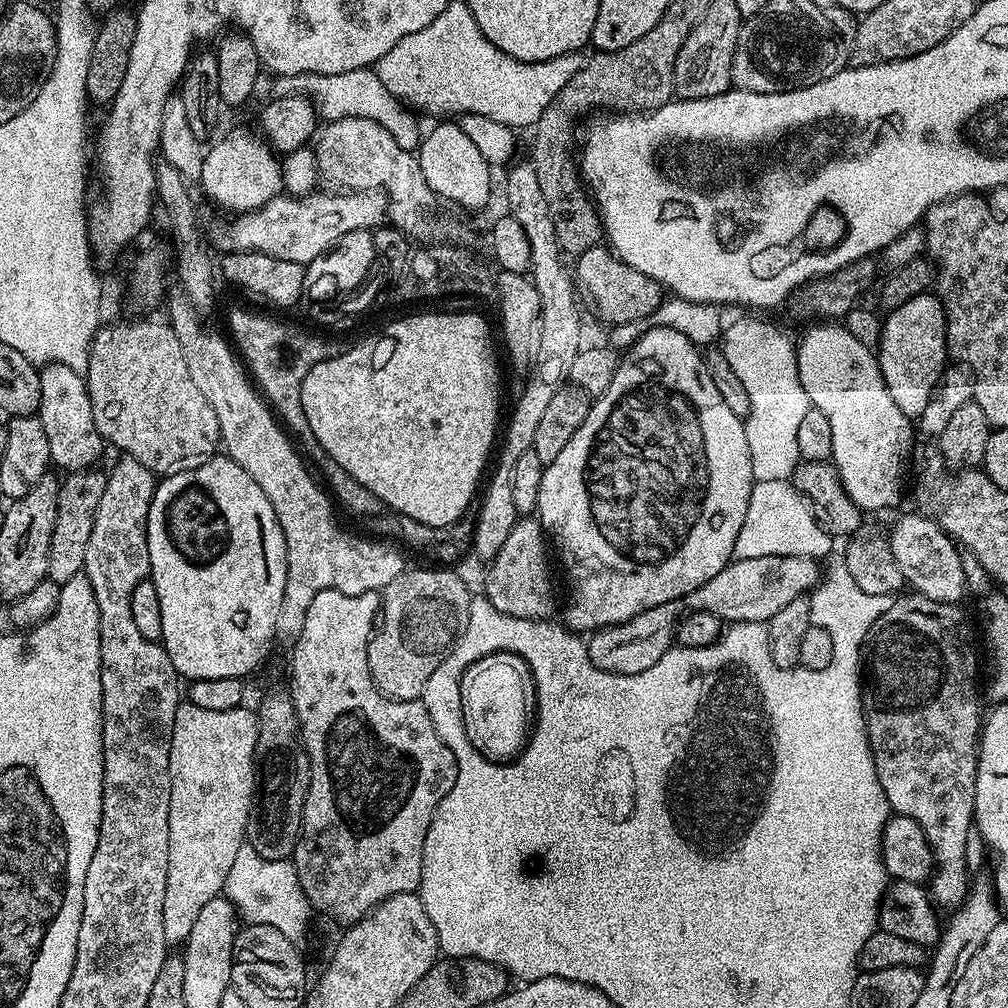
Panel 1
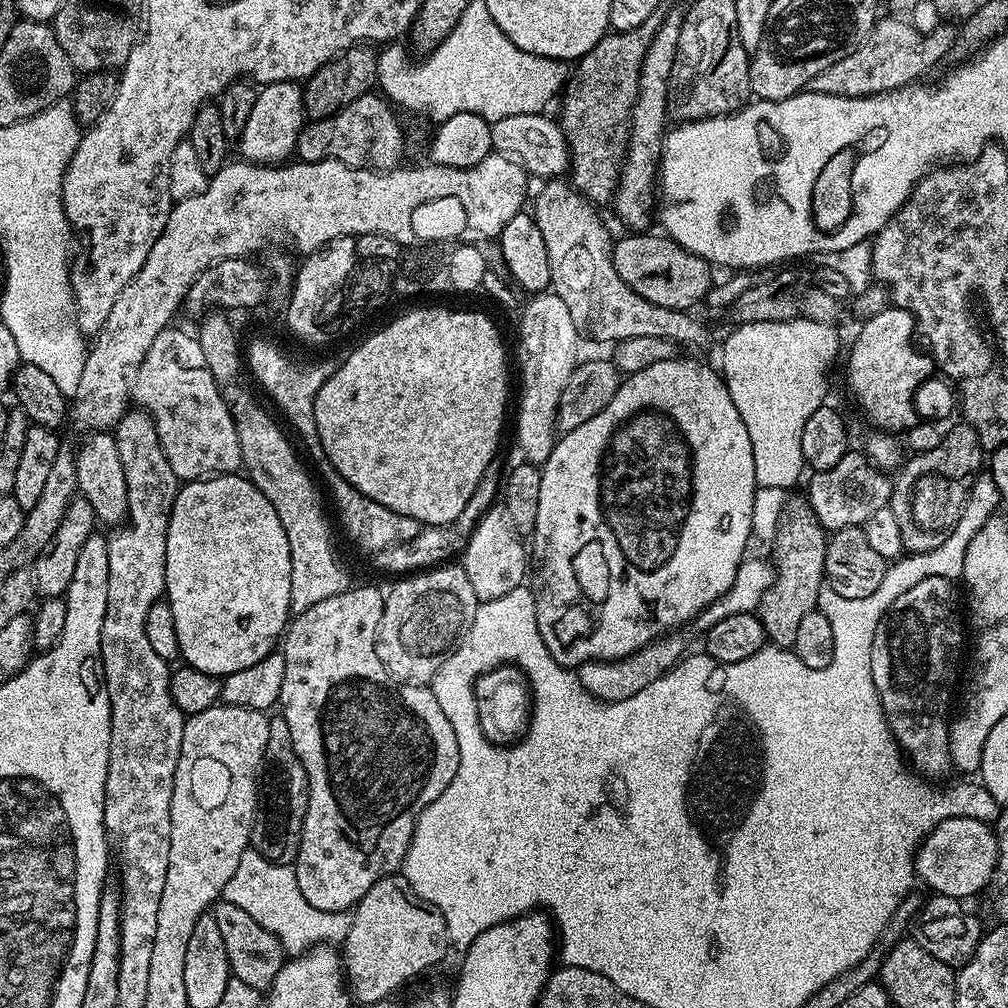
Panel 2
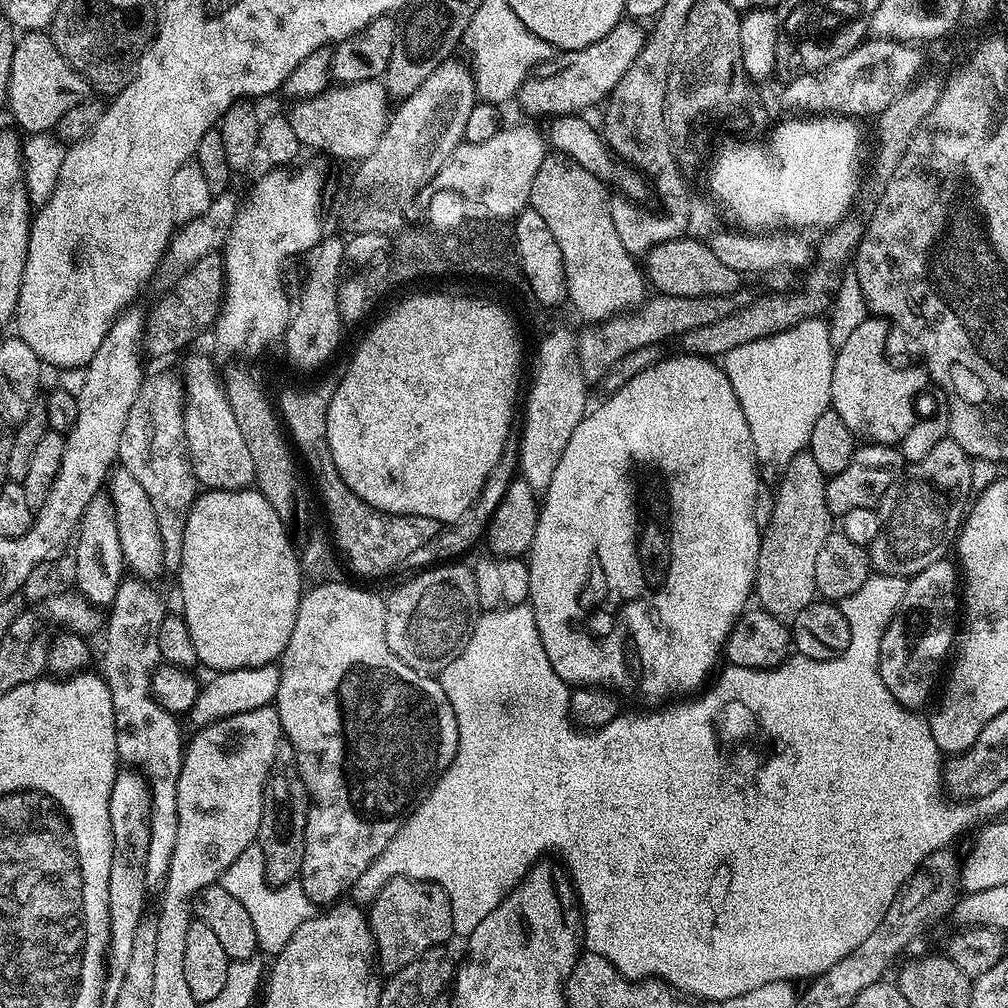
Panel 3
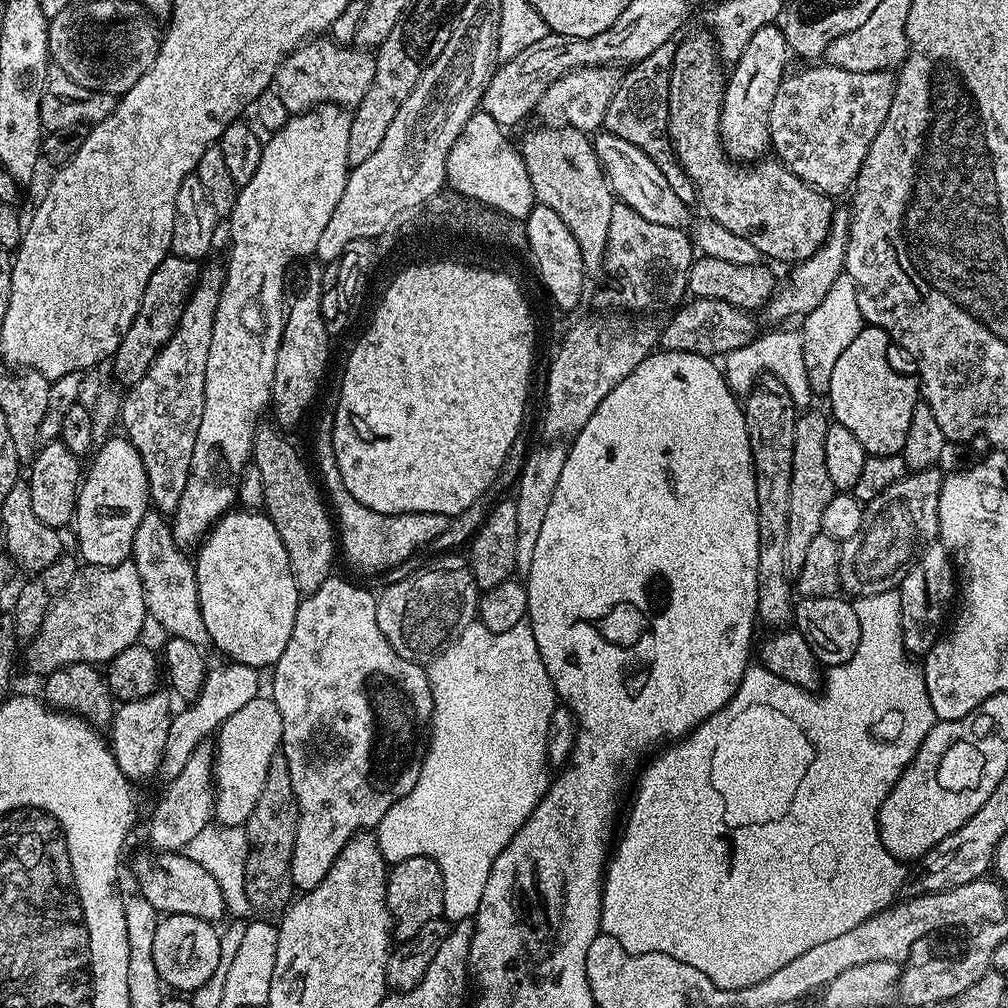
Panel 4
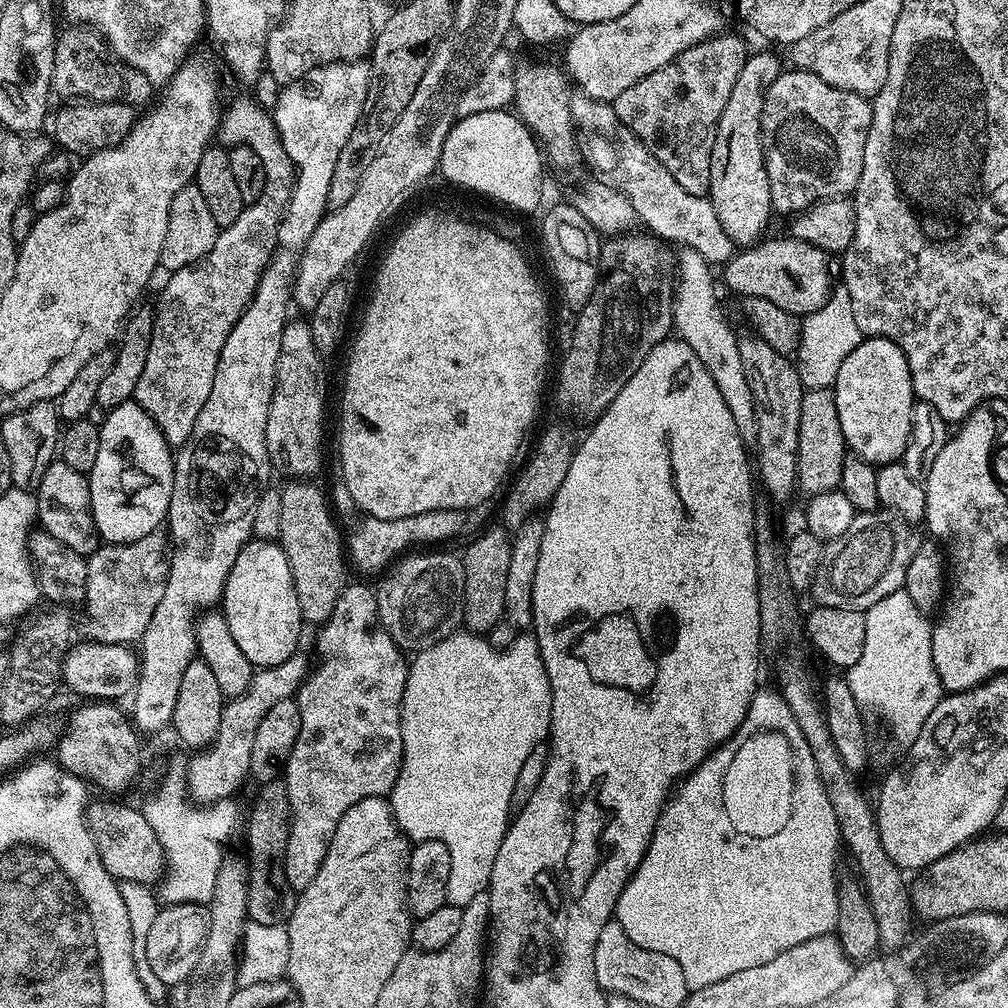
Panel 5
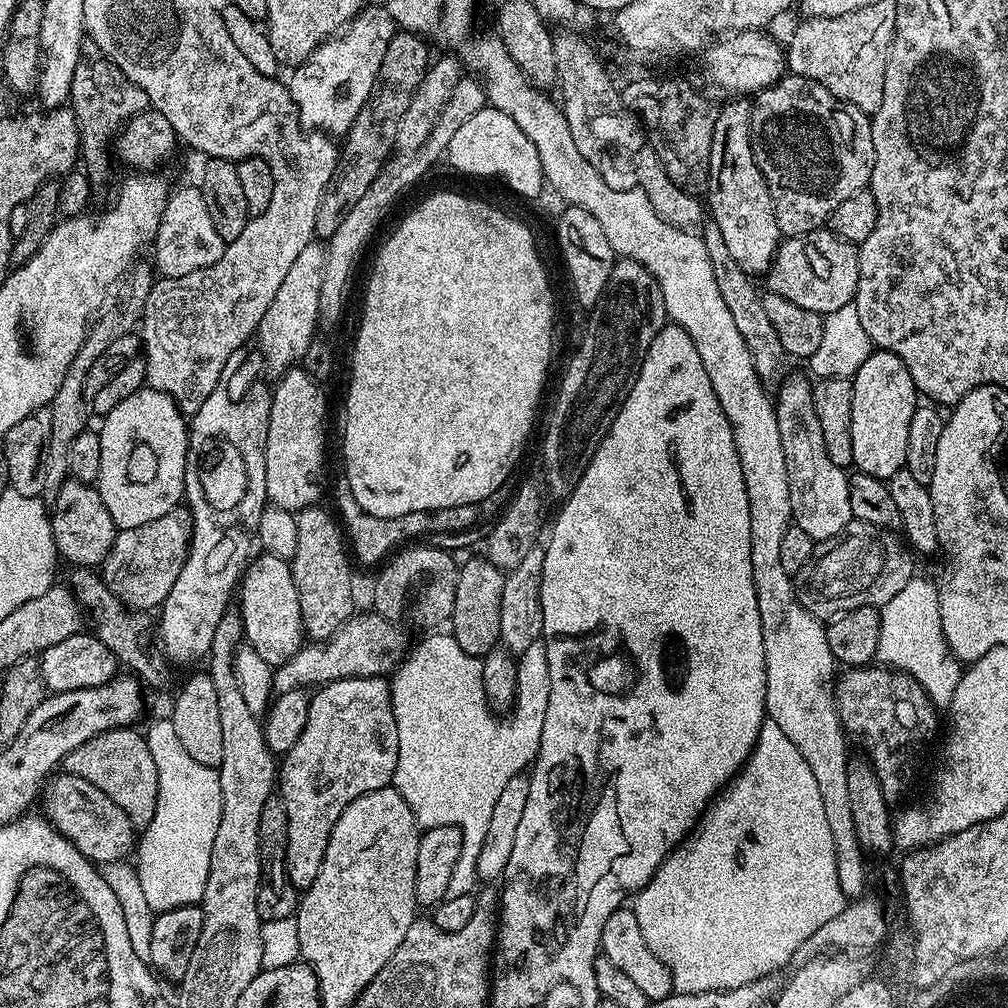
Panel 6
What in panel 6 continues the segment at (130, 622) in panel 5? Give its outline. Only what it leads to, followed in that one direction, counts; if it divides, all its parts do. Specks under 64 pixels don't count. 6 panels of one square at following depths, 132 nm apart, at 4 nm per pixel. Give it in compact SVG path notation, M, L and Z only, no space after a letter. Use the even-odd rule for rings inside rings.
M184 506L154 518L142 526L121 528L114 538L114 546L102 565L104 584L128 610L156 610L163 604L170 586L182 574L192 541L192 518Z

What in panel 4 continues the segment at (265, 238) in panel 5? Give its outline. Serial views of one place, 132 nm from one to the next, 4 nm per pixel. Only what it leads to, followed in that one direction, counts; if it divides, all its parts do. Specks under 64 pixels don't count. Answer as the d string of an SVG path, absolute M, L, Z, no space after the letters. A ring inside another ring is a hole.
M205 267L201 271L200 280L184 303L182 318L176 323L174 334L161 344L150 370L146 370L140 381L127 389L128 396L126 392L122 400L118 420L121 425L124 423L123 435L138 450L146 470L148 495L155 511L161 514L175 512L178 498L182 498L182 490L186 490L186 478L190 478L190 458L194 458L194 438L198 438L198 425L202 422L202 406L206 398L206 358L210 355L210 334L214 334L214 314L223 286L223 267Z

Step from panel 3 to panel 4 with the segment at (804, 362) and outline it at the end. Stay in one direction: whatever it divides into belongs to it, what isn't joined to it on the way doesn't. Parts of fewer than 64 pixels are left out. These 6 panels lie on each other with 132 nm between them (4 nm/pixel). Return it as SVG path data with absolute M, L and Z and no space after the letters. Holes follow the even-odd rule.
M796 330L794 332L772 331L776 332L768 332L765 336L763 334L757 335L748 345L725 355L722 360L724 378L737 397L744 398L752 391L752 387L756 385L756 381L761 376L765 374L777 376L786 386L790 398L797 406L807 405L804 403L807 402L808 398L810 399L810 391L803 361L803 338L801 333Z

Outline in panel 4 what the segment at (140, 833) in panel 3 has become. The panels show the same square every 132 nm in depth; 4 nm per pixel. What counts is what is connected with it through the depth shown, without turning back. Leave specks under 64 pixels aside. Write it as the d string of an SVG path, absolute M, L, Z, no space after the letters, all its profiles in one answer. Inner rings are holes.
M157 690L151 692L146 698L123 701L115 709L110 725L112 731L110 747L118 762L118 770L122 770L127 780L133 782L148 780L160 771L166 738L169 737L170 724L174 715L173 697L167 691L165 692Z

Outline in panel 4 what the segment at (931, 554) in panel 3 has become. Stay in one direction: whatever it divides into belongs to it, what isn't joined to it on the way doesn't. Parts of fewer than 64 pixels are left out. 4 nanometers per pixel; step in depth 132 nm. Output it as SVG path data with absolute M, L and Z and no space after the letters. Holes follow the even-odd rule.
M933 466L921 472L909 471L894 486L867 501L858 534L840 544L840 586L845 593L857 597L899 589L921 545L940 535L938 494L944 485L940 470Z

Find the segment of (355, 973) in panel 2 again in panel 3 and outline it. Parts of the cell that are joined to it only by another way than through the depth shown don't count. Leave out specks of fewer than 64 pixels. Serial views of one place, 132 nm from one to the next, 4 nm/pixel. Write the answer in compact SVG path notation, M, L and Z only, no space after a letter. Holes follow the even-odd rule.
M409 876L390 878L371 901L366 915L372 937L376 939L378 968L384 974L402 970L402 966L414 962L427 948L447 945L447 940L454 936L450 898L434 880L415 880Z

